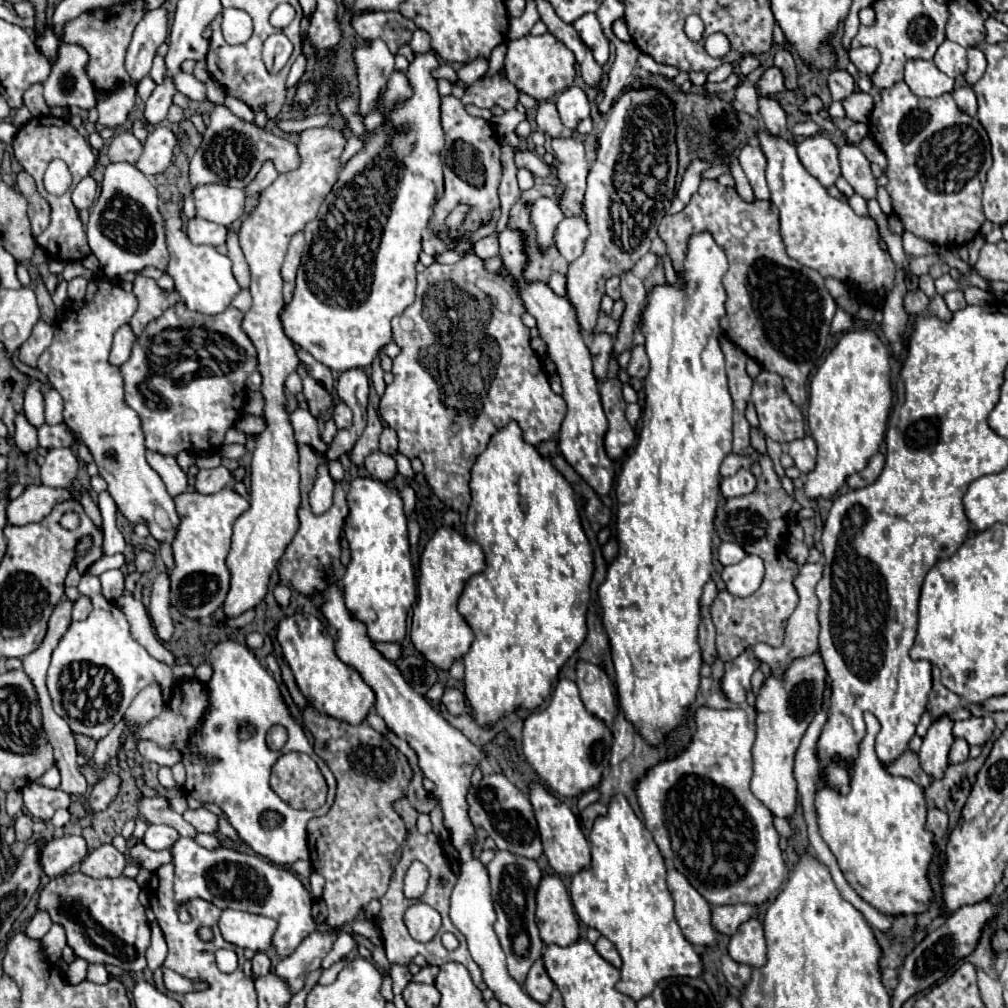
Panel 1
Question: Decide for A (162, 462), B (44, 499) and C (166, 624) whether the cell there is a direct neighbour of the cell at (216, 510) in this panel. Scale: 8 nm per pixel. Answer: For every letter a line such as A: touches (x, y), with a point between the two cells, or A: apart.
A: touches (181, 493)
B: apart
C: touches (169, 590)

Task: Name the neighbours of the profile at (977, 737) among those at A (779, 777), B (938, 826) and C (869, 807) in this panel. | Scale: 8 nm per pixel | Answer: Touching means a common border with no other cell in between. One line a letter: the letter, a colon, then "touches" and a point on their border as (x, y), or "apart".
A: apart
B: apart
C: apart

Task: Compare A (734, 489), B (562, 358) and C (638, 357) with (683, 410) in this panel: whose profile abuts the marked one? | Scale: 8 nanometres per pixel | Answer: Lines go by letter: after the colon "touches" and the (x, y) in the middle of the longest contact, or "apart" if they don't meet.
A: touches (719, 486)
B: touches (614, 480)
C: touches (648, 361)

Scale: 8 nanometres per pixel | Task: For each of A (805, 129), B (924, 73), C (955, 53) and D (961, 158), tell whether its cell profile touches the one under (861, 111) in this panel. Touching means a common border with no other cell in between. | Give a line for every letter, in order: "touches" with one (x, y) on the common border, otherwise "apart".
A: apart
B: apart
C: apart
D: touches (870, 112)

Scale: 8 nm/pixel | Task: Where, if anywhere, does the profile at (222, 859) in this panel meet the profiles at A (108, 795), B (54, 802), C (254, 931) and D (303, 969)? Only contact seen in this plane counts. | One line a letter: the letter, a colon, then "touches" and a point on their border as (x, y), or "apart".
A: apart
B: apart
C: touches (257, 914)
D: touches (298, 944)

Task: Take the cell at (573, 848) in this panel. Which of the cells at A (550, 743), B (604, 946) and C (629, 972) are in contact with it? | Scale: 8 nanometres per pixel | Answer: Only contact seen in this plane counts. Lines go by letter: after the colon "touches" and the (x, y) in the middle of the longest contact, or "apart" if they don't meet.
A: touches (550, 790)
B: apart
C: touches (590, 857)

